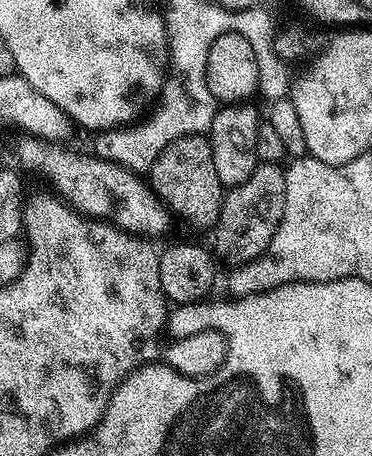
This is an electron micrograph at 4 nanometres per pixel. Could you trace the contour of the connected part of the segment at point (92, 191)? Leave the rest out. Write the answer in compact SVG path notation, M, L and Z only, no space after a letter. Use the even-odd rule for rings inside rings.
M23 135L18 144L18 160L30 172L43 176L51 184L53 191L76 212L89 216L91 220L105 220L132 232L135 236L155 238L170 228L172 213L160 197L149 187L147 181L137 172L130 172L124 166L113 164L111 160L101 160L93 154L85 156L73 152L61 143L47 143L37 136Z

